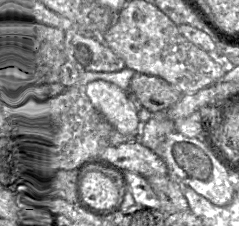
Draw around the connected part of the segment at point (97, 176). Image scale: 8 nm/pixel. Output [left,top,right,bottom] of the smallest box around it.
[80,171,118,208]

